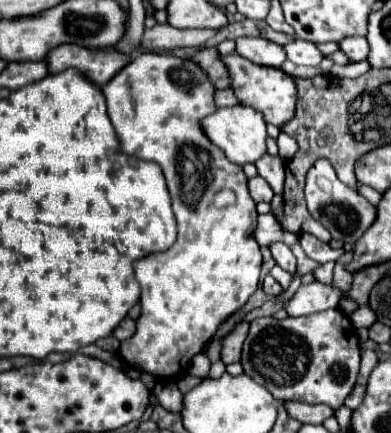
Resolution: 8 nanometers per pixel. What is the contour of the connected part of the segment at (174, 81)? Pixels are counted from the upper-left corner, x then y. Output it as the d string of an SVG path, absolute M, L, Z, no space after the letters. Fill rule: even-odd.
M140 53L102 87L102 93L122 151L144 161L156 161L162 167L178 221L178 239L170 249L150 253L134 263L136 281L142 287L142 315L136 321L136 333L122 341L120 355L140 371L162 379L176 379L180 377L176 373L186 373L190 359L204 349L218 325L240 309L258 287L262 253L254 239L258 217L256 203L250 197L244 169L230 163L224 151L206 137L200 125L200 121L212 115L218 105L214 101L216 87L198 63L170 53Z

